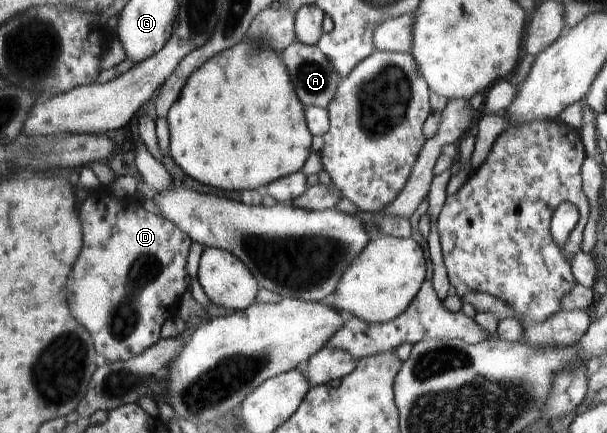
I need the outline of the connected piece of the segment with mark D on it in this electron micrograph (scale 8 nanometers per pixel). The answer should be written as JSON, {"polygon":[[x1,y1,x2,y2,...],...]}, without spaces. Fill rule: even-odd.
{"polygon":[[92,191,88,197,85,198,83,203,81,203,79,221,81,221,83,233,83,247,81,247,81,253,79,253,79,257,77,257,77,261,75,261,73,269,71,269,71,275,69,275,69,279,67,279,67,305,69,305,69,311,71,311,71,315,90,333,96,353,103,355,107,362,119,360,129,361,129,359,134,358,136,355,141,355,143,351,149,349,149,347,159,341,164,322,168,316,176,313,179,297,182,296,189,287,186,263,193,241,187,233,183,233,179,227,175,227,169,219,146,211,141,205,137,205,137,203,133,203,133,201,127,203,127,201,123,201,123,199,117,199,117,197,111,197,111,195,107,195,107,193,99,193,99,191]]}

